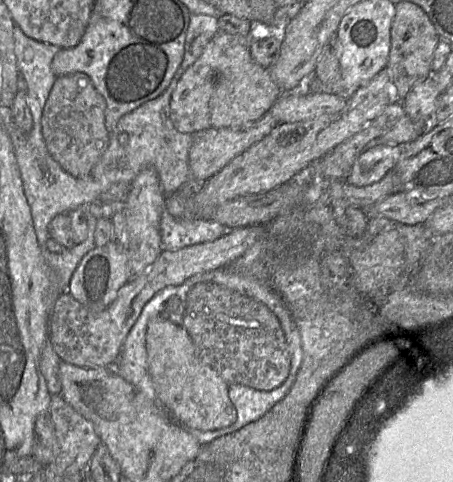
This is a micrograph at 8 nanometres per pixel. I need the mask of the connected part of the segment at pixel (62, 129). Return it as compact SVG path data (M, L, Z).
M86 74L56 77L42 112L42 135L51 157L73 177L90 177L109 145L105 109L105 99Z

